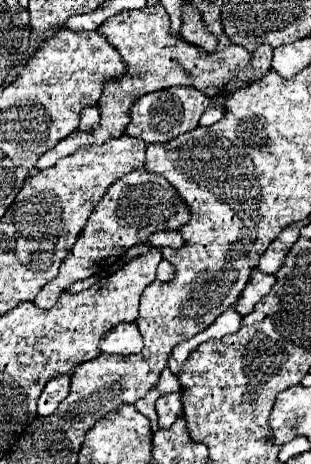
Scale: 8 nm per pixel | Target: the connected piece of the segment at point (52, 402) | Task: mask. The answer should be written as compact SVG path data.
M55 376L55 380L51 380L39 400L37 400L37 414L39 416L49 416L57 410L59 402L69 394L69 376Z

